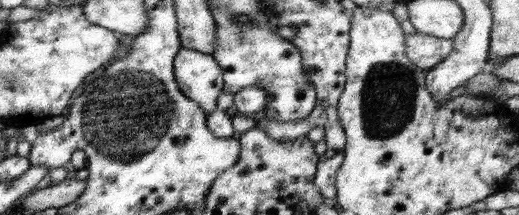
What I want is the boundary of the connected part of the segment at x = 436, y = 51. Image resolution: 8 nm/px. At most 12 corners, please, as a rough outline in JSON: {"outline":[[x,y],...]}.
{"outline":[[405,35],[407,56],[429,70],[453,51],[451,39]]}

